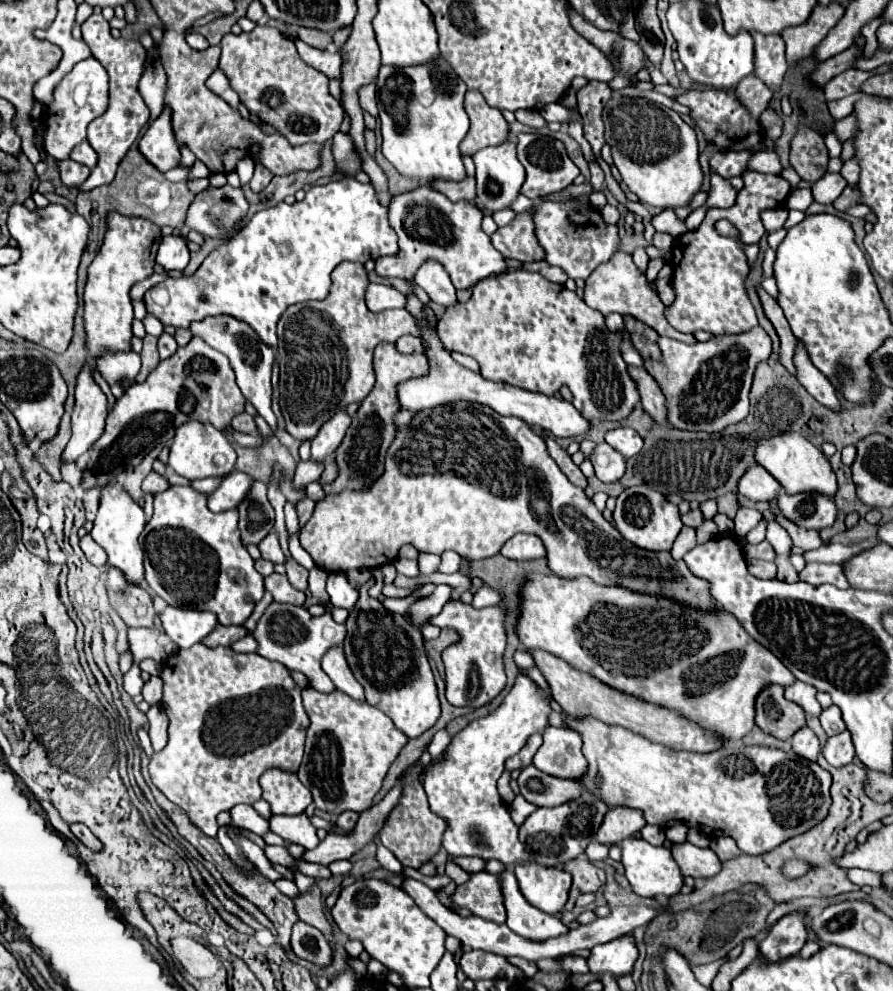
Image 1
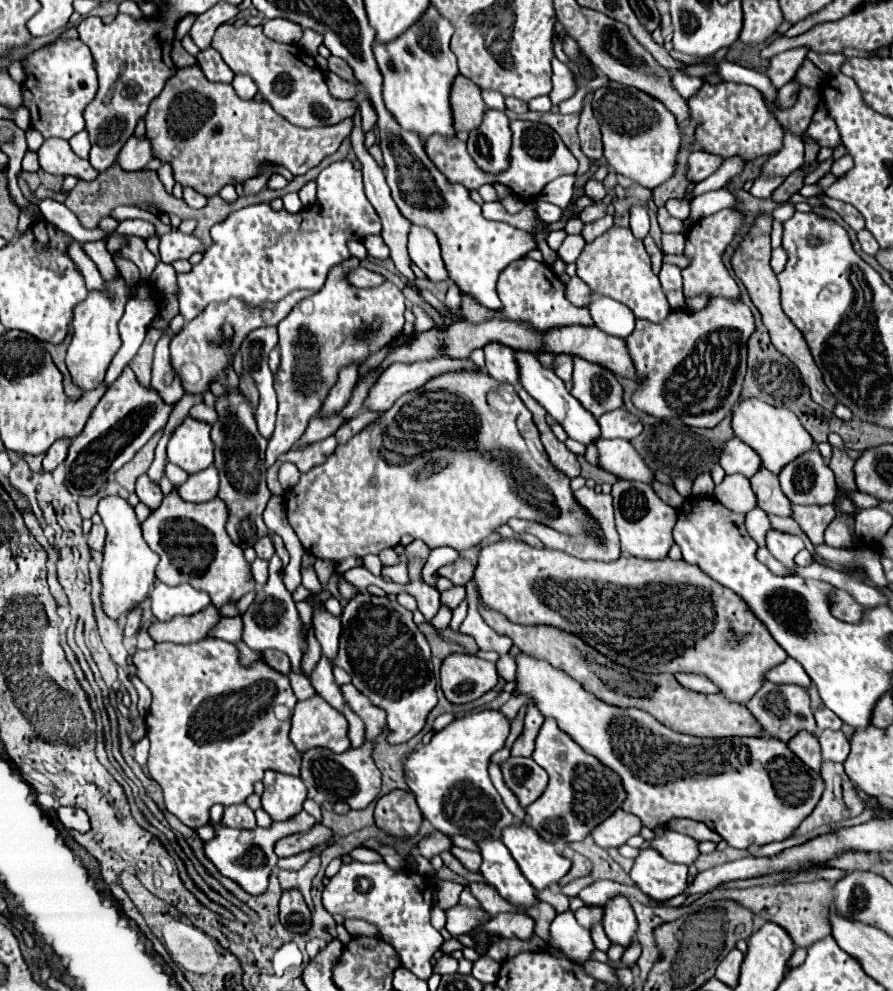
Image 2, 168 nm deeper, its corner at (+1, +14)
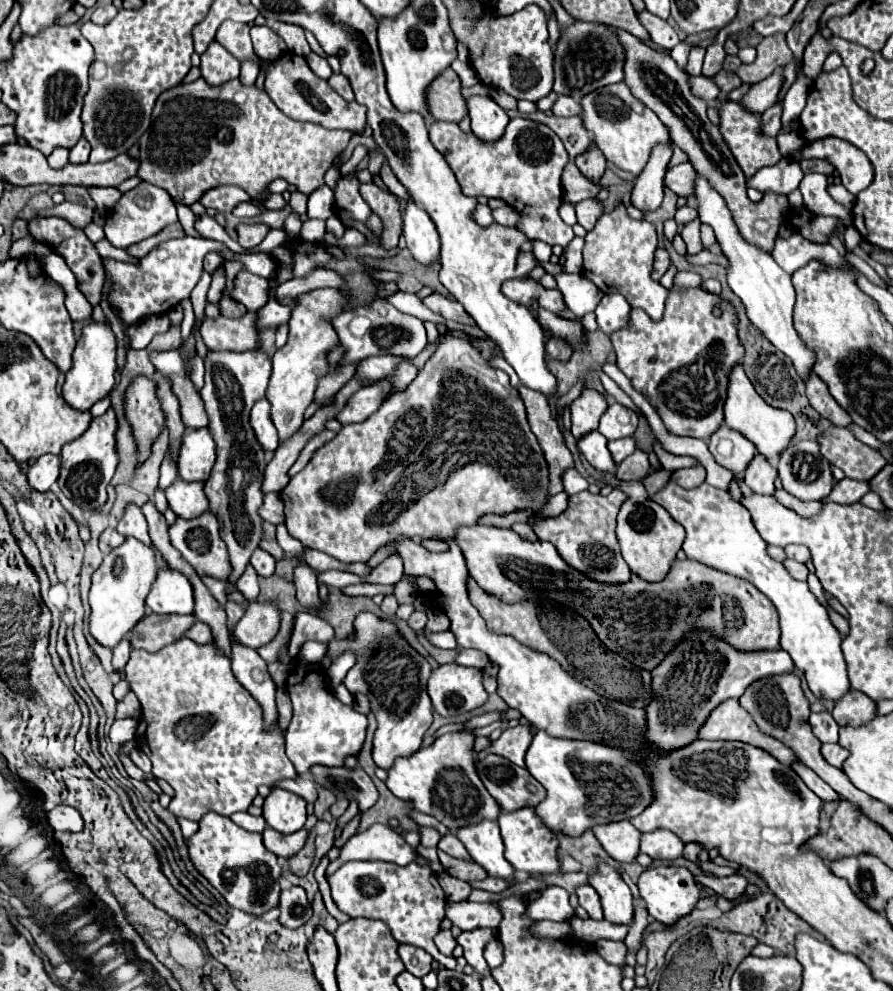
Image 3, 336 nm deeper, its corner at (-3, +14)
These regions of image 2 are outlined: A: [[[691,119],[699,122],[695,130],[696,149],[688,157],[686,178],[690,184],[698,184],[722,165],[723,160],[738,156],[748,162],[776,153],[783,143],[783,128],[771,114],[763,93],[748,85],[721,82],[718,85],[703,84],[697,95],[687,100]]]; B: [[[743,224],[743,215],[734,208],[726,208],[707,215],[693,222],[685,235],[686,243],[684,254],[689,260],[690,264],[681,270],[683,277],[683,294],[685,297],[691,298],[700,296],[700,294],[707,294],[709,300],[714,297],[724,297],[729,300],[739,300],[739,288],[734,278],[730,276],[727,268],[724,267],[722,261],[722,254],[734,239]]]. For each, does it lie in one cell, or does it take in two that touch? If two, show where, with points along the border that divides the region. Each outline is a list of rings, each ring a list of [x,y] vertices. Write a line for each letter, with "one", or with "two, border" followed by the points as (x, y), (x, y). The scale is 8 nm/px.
A: two, border (697, 148), (714, 152), (722, 160)
B: one

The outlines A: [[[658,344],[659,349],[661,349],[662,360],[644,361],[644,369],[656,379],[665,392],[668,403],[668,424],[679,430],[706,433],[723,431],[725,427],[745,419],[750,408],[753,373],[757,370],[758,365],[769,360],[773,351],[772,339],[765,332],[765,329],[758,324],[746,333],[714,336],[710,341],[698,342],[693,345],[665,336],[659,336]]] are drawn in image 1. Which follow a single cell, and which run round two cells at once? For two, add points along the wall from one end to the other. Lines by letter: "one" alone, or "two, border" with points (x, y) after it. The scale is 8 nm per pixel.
A: one

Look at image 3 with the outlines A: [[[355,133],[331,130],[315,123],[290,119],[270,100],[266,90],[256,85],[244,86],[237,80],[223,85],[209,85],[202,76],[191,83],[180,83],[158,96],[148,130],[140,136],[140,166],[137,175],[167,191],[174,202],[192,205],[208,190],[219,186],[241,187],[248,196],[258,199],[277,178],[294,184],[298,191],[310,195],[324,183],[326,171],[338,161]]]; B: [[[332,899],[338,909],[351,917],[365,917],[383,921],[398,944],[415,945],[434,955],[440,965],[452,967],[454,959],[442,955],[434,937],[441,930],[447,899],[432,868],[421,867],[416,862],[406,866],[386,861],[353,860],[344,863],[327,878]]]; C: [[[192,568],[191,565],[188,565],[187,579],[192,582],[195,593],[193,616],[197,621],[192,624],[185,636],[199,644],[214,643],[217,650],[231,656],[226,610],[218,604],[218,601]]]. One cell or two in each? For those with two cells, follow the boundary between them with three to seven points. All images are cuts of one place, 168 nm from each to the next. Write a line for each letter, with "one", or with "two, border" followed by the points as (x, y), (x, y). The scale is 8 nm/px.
A: one
B: one
C: two, border (197, 621), (203, 621), (208, 626), (214, 642)

